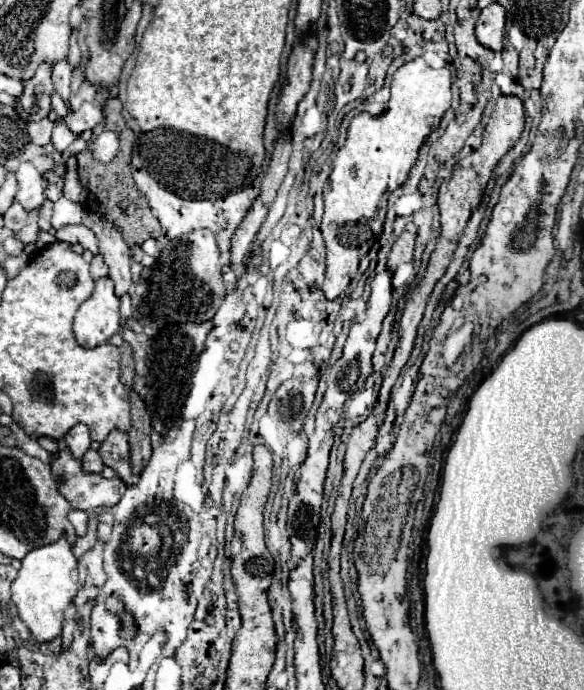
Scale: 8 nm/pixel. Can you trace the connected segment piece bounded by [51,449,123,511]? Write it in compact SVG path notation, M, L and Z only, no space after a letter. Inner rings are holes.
M59 451L59 457L51 463L53 479L59 485L59 493L73 503L73 509L93 511L97 507L113 507L121 499L121 479L105 479L99 473L85 473L81 461Z

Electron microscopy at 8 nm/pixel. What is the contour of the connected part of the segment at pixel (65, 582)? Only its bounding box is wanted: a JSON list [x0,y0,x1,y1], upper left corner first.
[11,537,77,643]

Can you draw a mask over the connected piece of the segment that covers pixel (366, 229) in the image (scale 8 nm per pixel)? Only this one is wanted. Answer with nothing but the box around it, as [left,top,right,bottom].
[321,57,451,299]

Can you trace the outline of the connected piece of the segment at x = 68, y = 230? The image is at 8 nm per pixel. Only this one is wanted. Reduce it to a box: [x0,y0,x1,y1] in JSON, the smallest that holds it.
[55,225,99,253]

